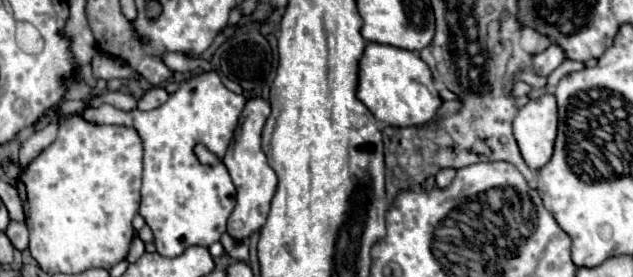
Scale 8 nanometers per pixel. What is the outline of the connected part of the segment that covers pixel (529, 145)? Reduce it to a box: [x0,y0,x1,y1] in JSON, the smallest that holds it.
[513,94,557,170]

